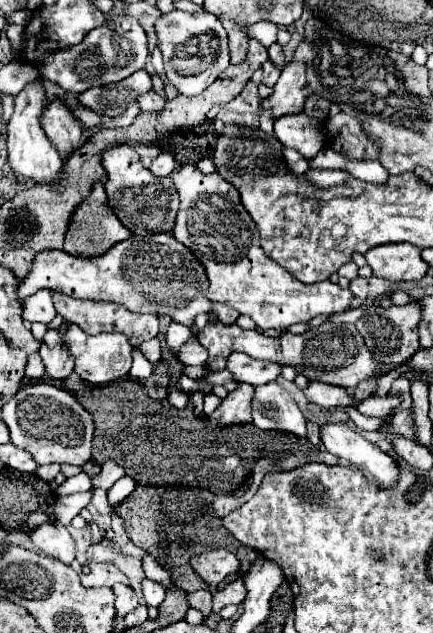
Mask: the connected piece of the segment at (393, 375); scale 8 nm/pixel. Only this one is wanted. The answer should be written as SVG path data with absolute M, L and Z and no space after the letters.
M400 367L396 370L392 370L389 374L382 376L378 380L377 390L375 390L373 396L386 396L392 386L392 383L403 374L407 373L409 369L407 367Z

